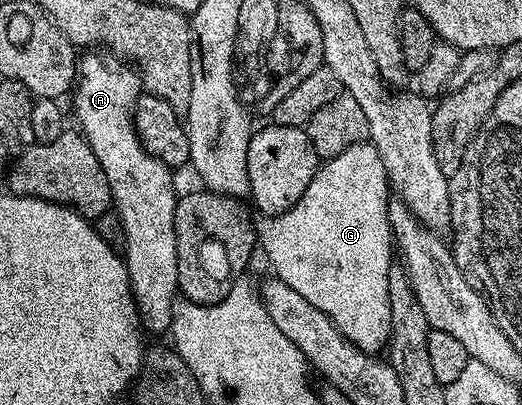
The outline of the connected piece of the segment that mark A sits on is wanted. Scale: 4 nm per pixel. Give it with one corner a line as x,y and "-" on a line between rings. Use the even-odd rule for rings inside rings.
87,53
78,60
77,78
73,84
75,95
75,115
79,118
78,126
88,145
93,149
105,177
109,181
113,210
125,225
125,245
122,254
125,256
131,292
135,305
139,309
142,326
148,332
166,332
171,326
173,305
179,290
177,273
177,237
175,236
175,200
177,190
171,180
172,168
166,167
157,157
153,157
143,147
139,134
135,132
135,103
141,94
139,72
130,62
107,53

